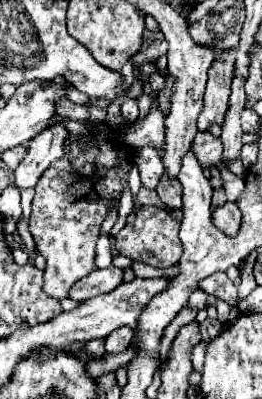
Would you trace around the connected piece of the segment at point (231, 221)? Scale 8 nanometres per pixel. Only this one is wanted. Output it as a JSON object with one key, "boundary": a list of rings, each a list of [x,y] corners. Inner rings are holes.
{"boundary":[[[226,202],[226,206],[218,206],[218,210],[212,210],[212,222],[216,228],[220,228],[226,236],[234,236],[240,226],[240,210],[234,202]]]}

